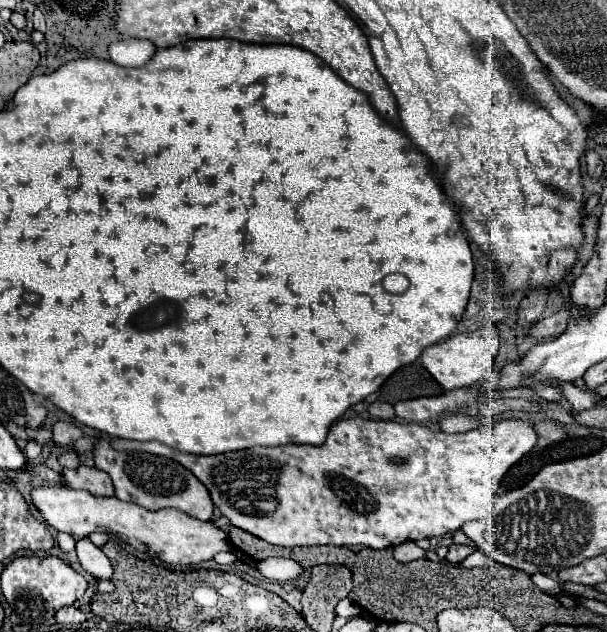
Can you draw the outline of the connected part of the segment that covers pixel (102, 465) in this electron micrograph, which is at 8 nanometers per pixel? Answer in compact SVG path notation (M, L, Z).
M100 439L94 447L94 461L98 469L106 471L112 477L116 487L116 497L122 501L136 503L148 511L174 507L200 521L210 521L214 515L214 503L206 487L194 477L192 471L188 471L186 467L182 467L172 459L142 453L142 451L130 451L130 453L116 451L110 447L106 439Z

